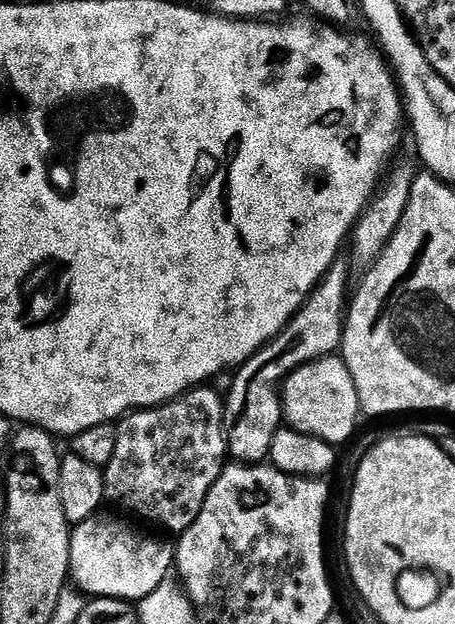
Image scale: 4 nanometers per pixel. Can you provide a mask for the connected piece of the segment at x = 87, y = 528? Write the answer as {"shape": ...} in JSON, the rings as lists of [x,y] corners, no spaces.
{"shape":[[[96,515],[77,527],[77,577],[79,587],[89,597],[121,598],[138,603],[147,598],[170,576],[174,568],[175,548],[172,542],[142,538],[127,524]]]}

